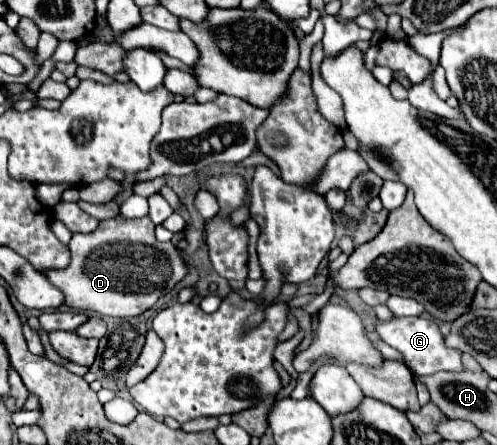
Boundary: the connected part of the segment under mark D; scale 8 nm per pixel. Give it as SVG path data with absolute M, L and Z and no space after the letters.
M124 216L102 220L90 234L74 234L70 252L72 260L66 270L44 272L44 276L64 294L66 306L82 312L118 318L140 316L186 276L182 256L172 242L156 240L154 224L148 216L138 220Z

